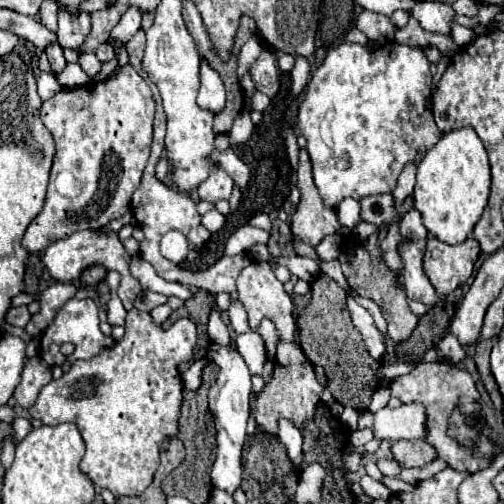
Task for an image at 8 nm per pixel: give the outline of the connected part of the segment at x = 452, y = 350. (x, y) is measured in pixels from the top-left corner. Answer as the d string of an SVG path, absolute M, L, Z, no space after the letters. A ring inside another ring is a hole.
M445 334L445 338L437 344L437 350L439 358L449 364L457 364L465 358L465 348L459 344L459 340L453 334Z

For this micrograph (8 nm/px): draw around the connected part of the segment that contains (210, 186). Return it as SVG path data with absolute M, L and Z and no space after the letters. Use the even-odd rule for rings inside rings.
M215 168L211 172L211 176L197 188L199 198L207 200L211 204L215 204L219 200L229 200L231 190L233 190L233 180L223 168Z

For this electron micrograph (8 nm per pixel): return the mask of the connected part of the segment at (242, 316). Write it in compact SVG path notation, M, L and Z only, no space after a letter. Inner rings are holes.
M231 302L231 306L229 306L229 320L231 320L231 328L235 330L235 332L249 332L249 322L247 322L247 312L245 312L245 308L241 306L241 304L235 304L235 302Z

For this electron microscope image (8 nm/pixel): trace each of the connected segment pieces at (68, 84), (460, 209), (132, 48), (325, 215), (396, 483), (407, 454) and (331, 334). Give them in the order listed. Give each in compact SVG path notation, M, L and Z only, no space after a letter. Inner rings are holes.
M67 63L66 67L55 78L62 88L71 90L93 82L92 78L82 70L78 63Z
M471 126L451 130L443 134L437 146L433 146L417 168L415 184L415 210L421 212L425 228L447 244L463 242L487 206L491 186L491 170L485 146Z
M139 30L129 42L127 42L127 52L129 52L129 62L137 68L137 72L141 76L145 76L147 72L143 70L143 50L145 50L145 30Z
M301 150L299 156L299 188L301 188L301 202L297 206L297 212L289 220L291 232L295 238L301 238L311 246L317 246L325 236L335 234L341 224L335 212L327 210L327 206L323 206L323 198L319 198L307 150Z
M383 476L381 478L381 484L385 484L389 490L393 490L395 494L397 492L409 492L411 488L413 488L413 484L405 484L405 482L401 482L399 478L389 478L389 476Z
M399 440L391 452L401 468L423 468L437 458L435 450L427 446L427 440Z
M319 274L317 280L313 282L313 296L303 314L297 316L297 326L301 330L301 346L305 356L315 364L325 370L325 376L329 378L331 394L333 398L343 404L356 410L369 410L371 396L379 388L379 366L381 362L371 358L361 332L353 326L347 310L347 294L335 284L325 274ZM366 400L365 407L359 409L361 402Z

